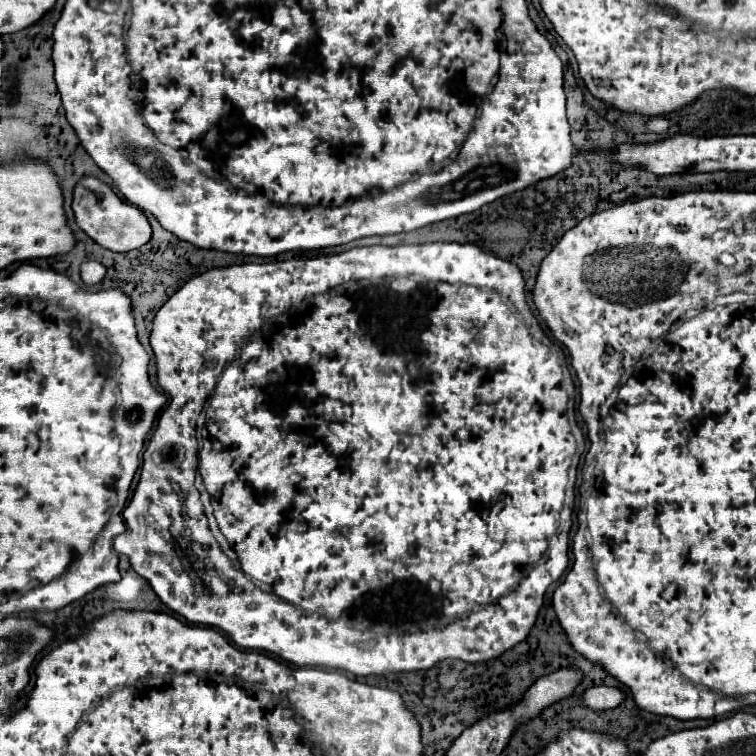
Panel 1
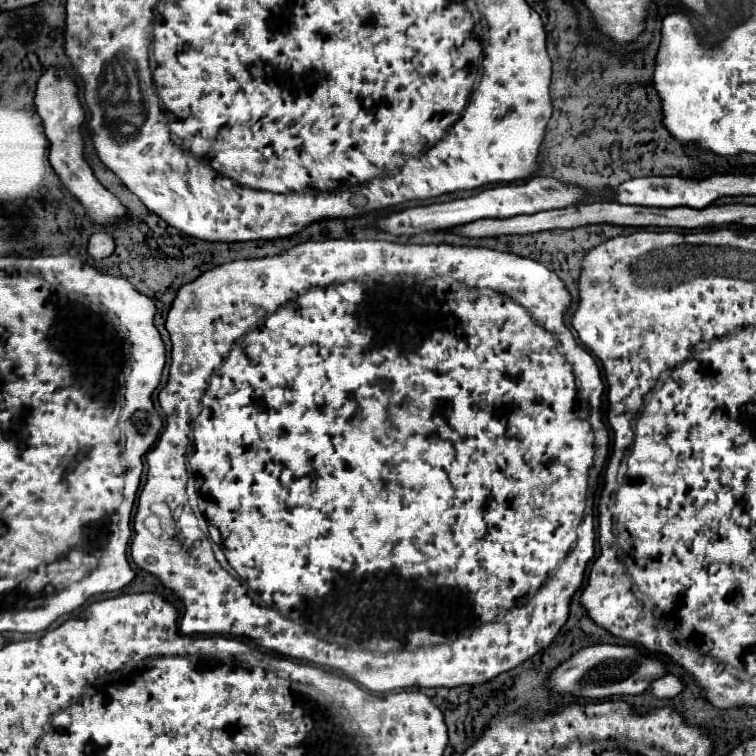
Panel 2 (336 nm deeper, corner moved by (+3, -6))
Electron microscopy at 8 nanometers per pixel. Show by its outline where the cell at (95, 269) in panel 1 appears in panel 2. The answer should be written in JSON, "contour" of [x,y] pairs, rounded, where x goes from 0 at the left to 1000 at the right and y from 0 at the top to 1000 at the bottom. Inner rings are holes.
{"contour":[[[130,307],[119,315],[116,323],[116,336],[122,344],[135,344],[143,341],[151,333],[151,315],[143,307]]]}

